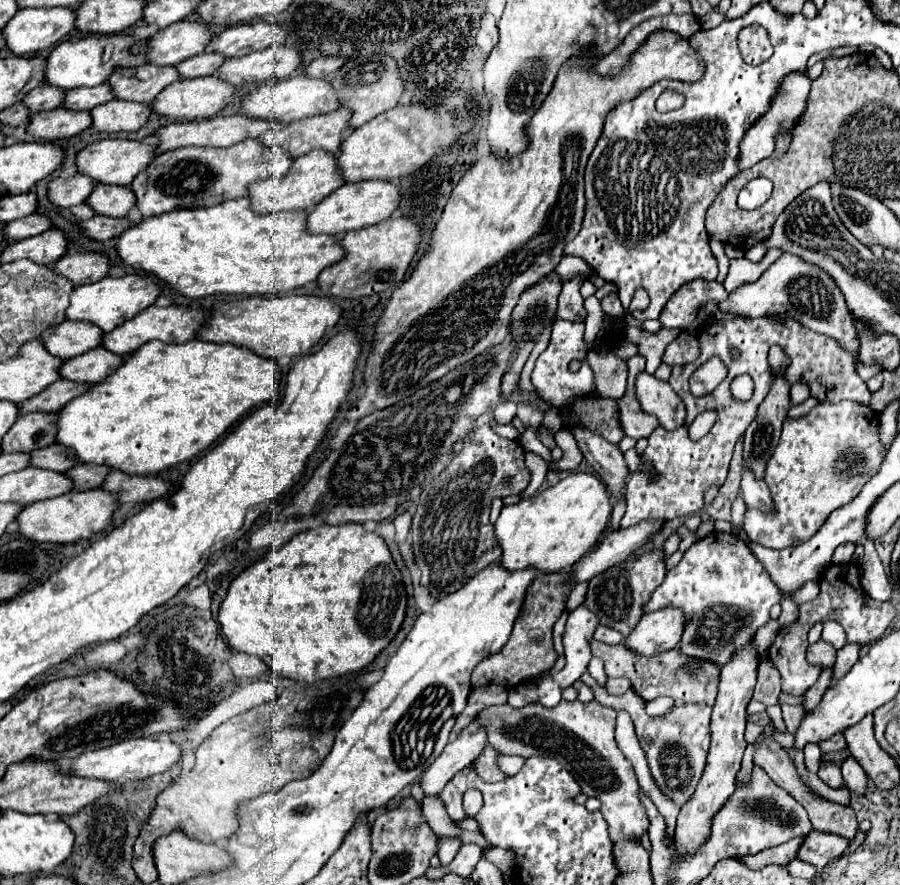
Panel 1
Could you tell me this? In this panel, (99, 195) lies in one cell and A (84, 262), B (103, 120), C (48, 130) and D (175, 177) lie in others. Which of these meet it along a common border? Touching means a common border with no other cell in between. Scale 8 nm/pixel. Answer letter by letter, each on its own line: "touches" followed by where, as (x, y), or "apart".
A: apart
B: apart
C: apart
D: touches (134, 195)

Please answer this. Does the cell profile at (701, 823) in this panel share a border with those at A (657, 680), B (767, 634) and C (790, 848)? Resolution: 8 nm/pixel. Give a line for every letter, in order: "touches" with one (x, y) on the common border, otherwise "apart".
A: touches (717, 688)
B: touches (755, 651)
C: apart

